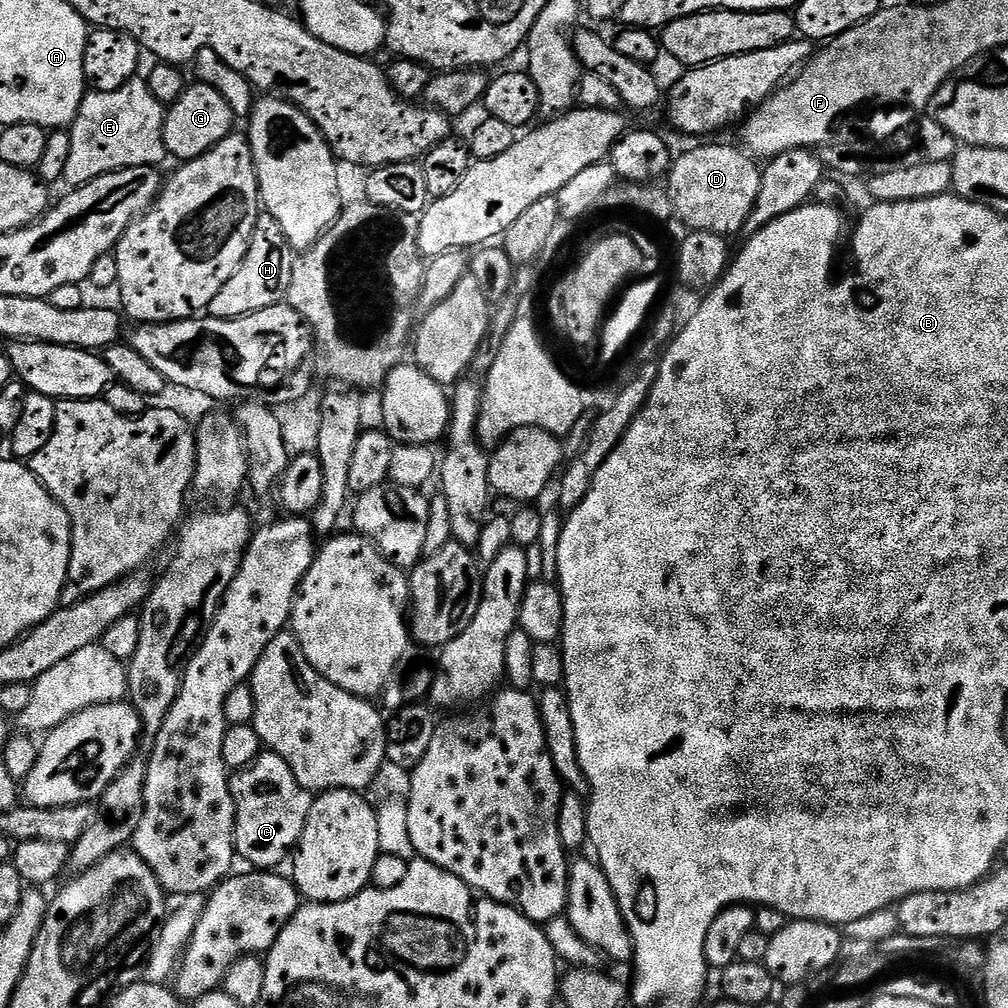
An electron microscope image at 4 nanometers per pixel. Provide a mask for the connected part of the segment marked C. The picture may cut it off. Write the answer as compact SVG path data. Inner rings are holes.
M262 754L250 767L241 768L239 771L235 773L231 777L230 780L232 786L232 801L236 803L236 854L237 857L242 861L245 860L245 865L251 866L256 870L272 870L277 866L276 864L280 864L289 859L290 853L295 849L296 845L300 842L300 835L302 834L302 830L306 826L306 818L310 814L310 810L312 809L312 801L314 799L313 793L308 792L304 789L302 785L298 782L298 778L294 778L294 774L290 770L290 766L287 762L285 762L282 757L275 754Z

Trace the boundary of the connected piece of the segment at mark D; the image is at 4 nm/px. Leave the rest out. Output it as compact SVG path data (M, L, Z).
M704 142L701 148L692 148L689 152L684 152L675 157L672 162L671 168L668 169L666 173L666 181L668 180L668 184L666 183L666 191L668 193L668 197L672 199L672 210L673 213L678 217L680 216L680 220L685 224L685 229L694 231L694 232L709 232L710 234L718 234L719 236L725 238L732 238L732 235L735 232L738 234L744 232L744 223L746 222L746 218L750 218L750 210L754 210L754 198L758 198L758 186L760 185L760 173L762 171L761 165L757 163L755 159L747 151L741 150L739 147L731 148L728 144L708 144L712 142Z

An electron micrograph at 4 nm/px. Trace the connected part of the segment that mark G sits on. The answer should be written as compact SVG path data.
M196 82L193 85L193 88L192 85L185 87L182 98L178 98L178 102L174 102L164 114L164 151L169 157L177 156L177 161L180 162L187 162L206 154L234 132L234 117L226 98L208 84Z

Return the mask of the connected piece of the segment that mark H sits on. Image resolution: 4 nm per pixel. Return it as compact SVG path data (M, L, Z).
M262 214L258 222L254 222L254 234L250 238L246 258L242 258L242 266L238 266L234 278L230 278L230 282L226 282L226 286L214 294L214 302L210 302L207 315L214 320L229 320L285 303L290 290L293 263L294 249L286 234L282 234L282 226L278 226L272 216Z

